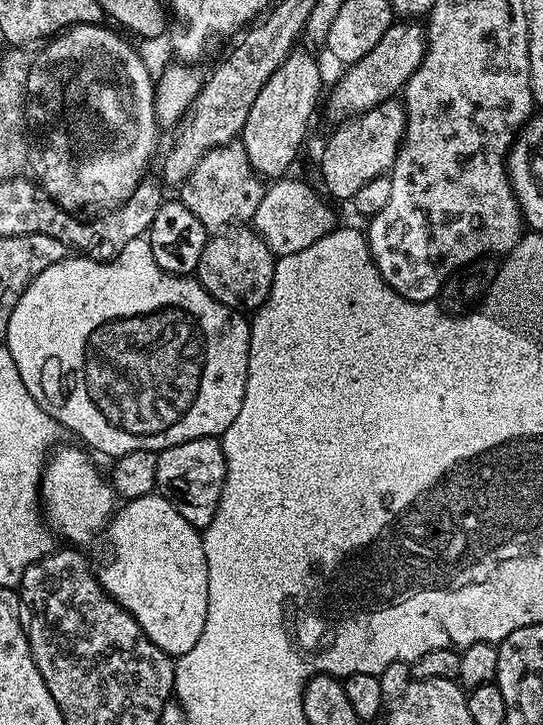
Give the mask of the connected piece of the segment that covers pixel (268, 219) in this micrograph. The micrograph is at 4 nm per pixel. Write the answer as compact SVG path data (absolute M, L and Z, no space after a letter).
M287 176L275 179L263 194L251 225L276 257L294 254L313 245L318 238L332 231L337 220L333 210L320 200L313 188L302 180Z

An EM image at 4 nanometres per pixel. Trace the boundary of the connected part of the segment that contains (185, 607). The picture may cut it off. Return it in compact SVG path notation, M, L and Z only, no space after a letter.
M153 494L121 503L106 529L107 536L108 557L98 568L101 586L139 622L154 646L173 658L186 654L186 650L194 650L194 642L202 638L202 626L206 626L208 605L208 571L201 529L186 522L167 498Z

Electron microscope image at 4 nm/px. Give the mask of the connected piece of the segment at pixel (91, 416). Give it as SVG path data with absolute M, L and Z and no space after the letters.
M147 239L126 242L126 246L119 248L113 255L116 256L113 260L87 260L84 256L87 255L72 254L54 266L46 266L46 270L42 270L42 274L30 282L22 298L18 298L14 314L10 314L6 347L34 402L38 402L38 406L42 406L50 418L57 420L61 429L68 431L69 428L78 439L89 444L87 447L93 453L101 452L107 458L130 454L130 450L150 450L159 454L163 448L178 446L194 438L223 437L230 422L238 418L238 410L242 410L242 398L246 394L250 324L245 313L218 302L191 275L175 276L173 272L162 270L162 266L154 262L154 250L150 250Z

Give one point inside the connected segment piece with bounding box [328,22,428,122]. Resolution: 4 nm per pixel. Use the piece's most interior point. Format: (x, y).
(383, 74)

